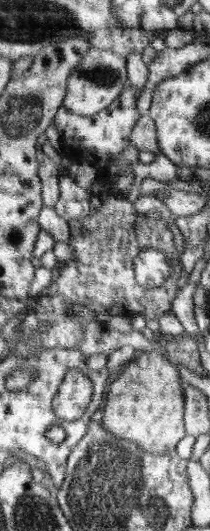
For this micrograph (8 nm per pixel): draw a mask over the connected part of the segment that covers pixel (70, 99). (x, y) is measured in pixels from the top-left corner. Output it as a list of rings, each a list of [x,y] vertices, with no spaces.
[[[91,48],[69,78],[68,93],[63,105],[77,115],[100,114],[121,98],[129,81],[127,59],[111,50]]]

